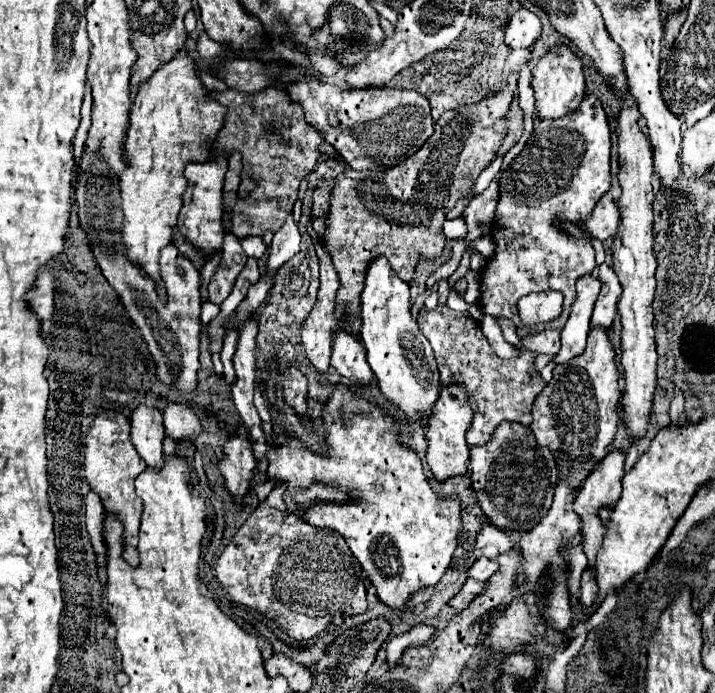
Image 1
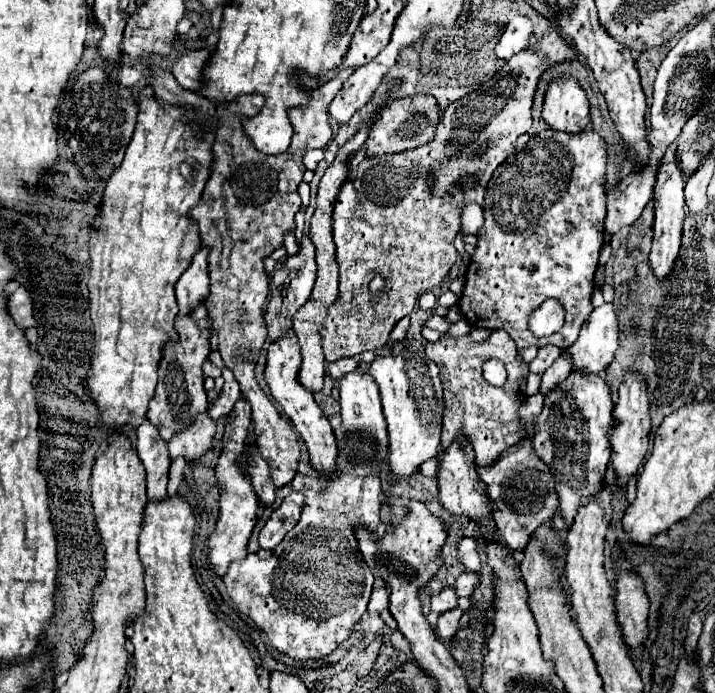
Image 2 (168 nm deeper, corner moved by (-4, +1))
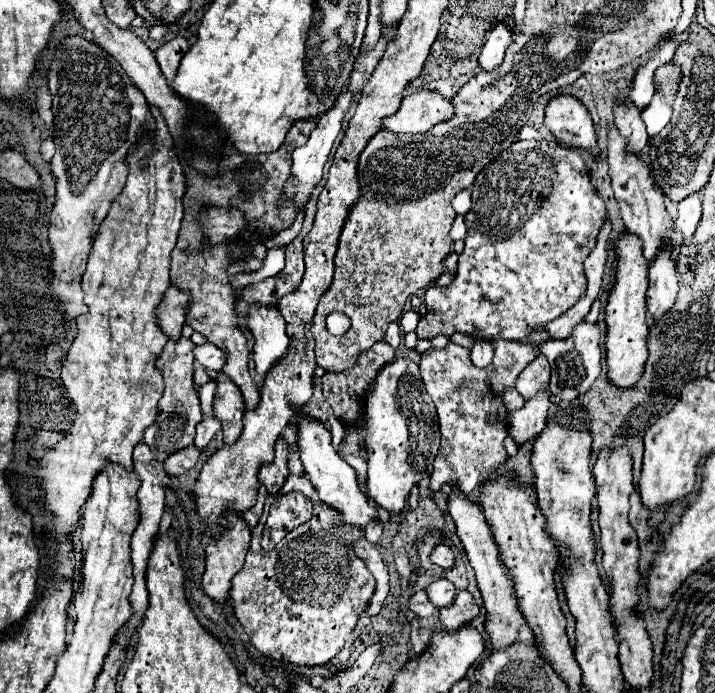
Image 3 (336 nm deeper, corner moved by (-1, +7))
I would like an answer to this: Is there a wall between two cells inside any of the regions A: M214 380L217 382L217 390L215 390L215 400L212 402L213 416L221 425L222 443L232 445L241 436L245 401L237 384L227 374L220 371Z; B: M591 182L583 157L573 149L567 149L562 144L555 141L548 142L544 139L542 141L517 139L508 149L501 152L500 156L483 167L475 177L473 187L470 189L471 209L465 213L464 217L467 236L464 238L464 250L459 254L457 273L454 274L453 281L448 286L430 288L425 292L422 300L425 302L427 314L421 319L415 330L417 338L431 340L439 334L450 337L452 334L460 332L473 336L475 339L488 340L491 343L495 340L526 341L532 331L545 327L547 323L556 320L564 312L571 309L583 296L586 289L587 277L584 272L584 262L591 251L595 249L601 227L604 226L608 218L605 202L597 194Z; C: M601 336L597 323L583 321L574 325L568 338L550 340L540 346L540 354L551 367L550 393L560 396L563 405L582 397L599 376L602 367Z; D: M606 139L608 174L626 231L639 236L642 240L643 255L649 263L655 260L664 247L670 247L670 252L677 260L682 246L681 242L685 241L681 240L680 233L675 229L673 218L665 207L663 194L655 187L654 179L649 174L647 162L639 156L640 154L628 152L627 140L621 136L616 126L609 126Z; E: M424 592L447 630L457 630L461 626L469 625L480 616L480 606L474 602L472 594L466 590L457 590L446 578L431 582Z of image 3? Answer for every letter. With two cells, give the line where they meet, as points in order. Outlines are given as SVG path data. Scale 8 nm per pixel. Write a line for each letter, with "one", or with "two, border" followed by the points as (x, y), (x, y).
A: one
B: one
C: one
D: one
E: two, border (458, 590), (451, 604), (437, 612)

